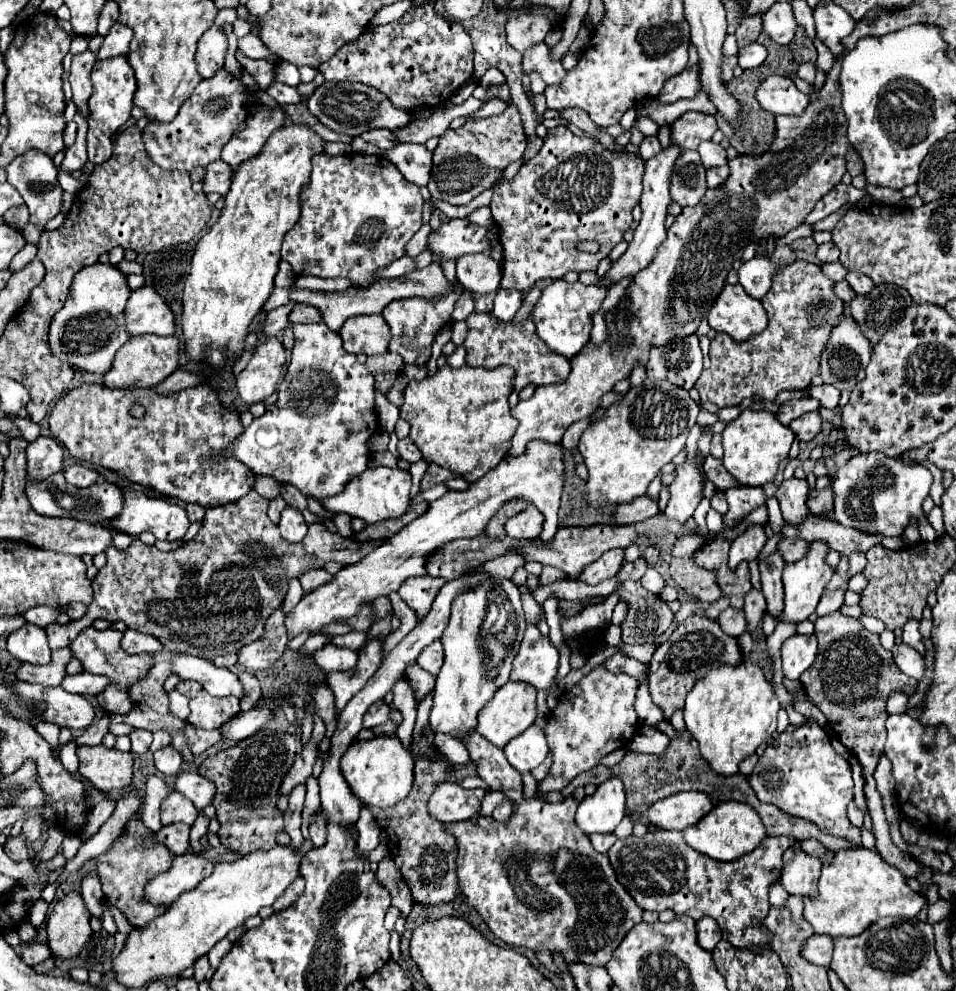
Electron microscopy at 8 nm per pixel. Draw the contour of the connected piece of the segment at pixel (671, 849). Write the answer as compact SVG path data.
M649 831L643 837L627 837L627 839L617 839L615 845L609 849L609 861L611 867L617 873L619 883L631 893L631 897L637 901L641 909L647 911L665 911L673 909L675 913L687 913L693 919L701 917L713 917L717 925L721 927L723 939L733 943L735 947L749 947L749 949L759 949L769 943L769 935L761 929L761 921L769 911L769 899L767 899L767 889L769 885L779 877L779 871L783 867L781 855L785 849L789 849L791 837L771 837L767 835L755 851L743 855L743 859L735 859L731 863L723 861L711 861L711 857L699 855L699 851L691 849L683 837L681 831Z

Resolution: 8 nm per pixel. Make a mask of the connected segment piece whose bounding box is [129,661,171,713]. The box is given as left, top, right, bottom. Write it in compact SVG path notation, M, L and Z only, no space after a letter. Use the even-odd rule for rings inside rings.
M159 661L147 671L147 675L129 689L129 699L133 703L145 703L157 713L167 713L167 693L163 693L163 683L171 675L169 663Z

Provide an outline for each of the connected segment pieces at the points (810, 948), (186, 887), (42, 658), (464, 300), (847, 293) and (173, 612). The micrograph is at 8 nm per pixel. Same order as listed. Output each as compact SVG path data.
M813 935L807 945L803 947L801 955L811 961L813 965L823 965L829 967L831 963L831 955L833 955L833 947L835 947L835 939L829 935Z
M191 853L179 855L173 859L173 865L167 873L155 877L145 887L145 897L155 905L173 903L175 899L179 899L181 893L191 891L211 873L213 873L213 863L207 861L205 857Z
M25 623L7 637L7 651L15 659L31 665L45 665L51 661L51 649L47 645L43 627L31 623Z
M465 291L465 293L457 299L457 303L455 303L453 321L463 321L469 313L473 313L473 309L475 309L475 299L473 299L473 295L471 295L469 291Z
M839 281L839 283L835 283L833 291L835 291L835 295L839 295L839 299L843 299L845 303L849 303L849 301L855 297L855 291L851 291L851 287L849 287L847 281Z
M249 491L243 499L229 505L209 507L199 533L175 551L163 553L157 547L141 543L139 539L133 539L127 551L115 551L115 547L109 547L105 551L107 563L93 579L93 601L85 617L63 625L63 639L75 639L79 631L93 623L93 619L123 621L129 629L157 637L167 651L189 653L193 657L211 661L219 655L237 653L243 645L249 645L263 635L265 621L271 611L283 603L287 581L291 577L299 577L319 563L323 567L327 561L351 565L367 553L369 543L359 543L357 539L331 533L323 523L309 525L309 533L305 535L303 543L287 543L279 535L277 525L267 517L267 499L255 491Z

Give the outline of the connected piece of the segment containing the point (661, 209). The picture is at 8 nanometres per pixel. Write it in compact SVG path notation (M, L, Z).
M669 147L665 151L661 151L659 155L655 155L653 159L649 159L645 163L645 177L643 177L643 195L641 195L641 209L643 209L643 217L635 229L635 237L633 241L629 243L629 249L613 263L611 271L605 275L609 281L619 281L627 275L635 275L639 273L641 269L645 269L651 259L655 257L657 253L657 247L663 243L665 239L665 217L667 217L667 205L671 203L671 197L669 197L669 179L671 179L671 169L673 169L673 163L675 159L679 157L679 149L677 147Z

